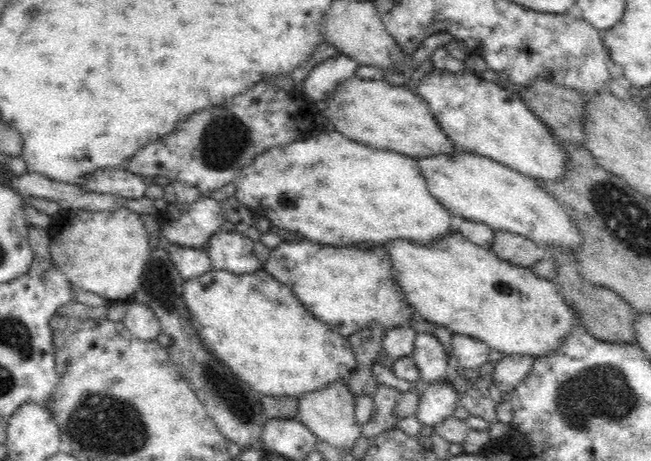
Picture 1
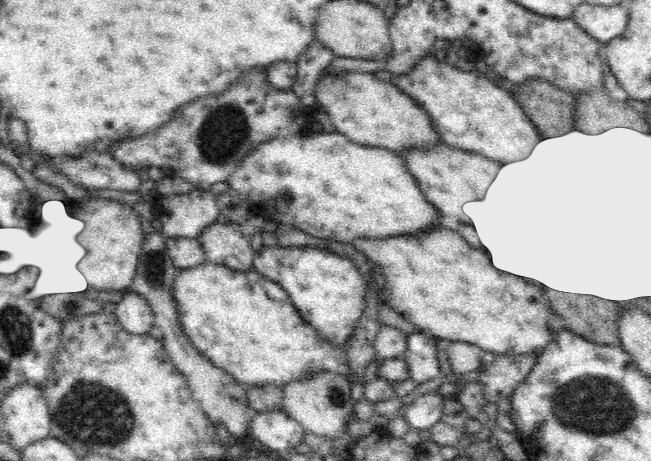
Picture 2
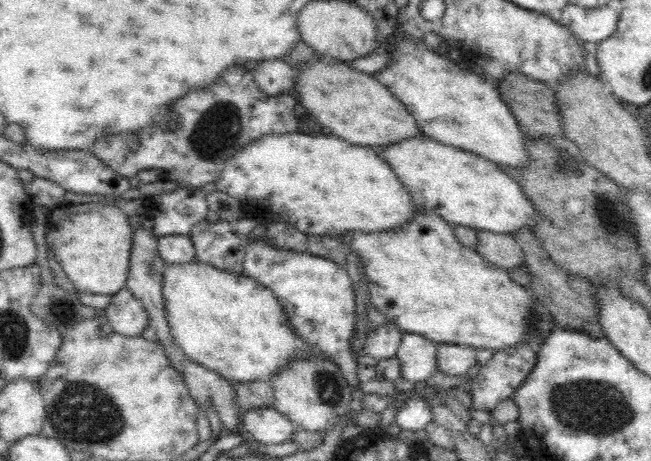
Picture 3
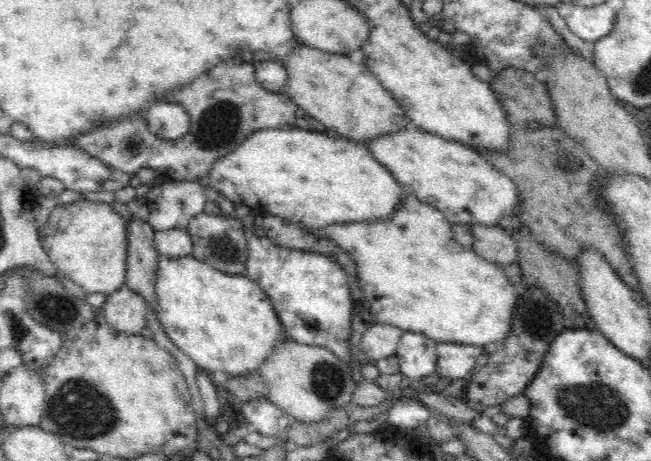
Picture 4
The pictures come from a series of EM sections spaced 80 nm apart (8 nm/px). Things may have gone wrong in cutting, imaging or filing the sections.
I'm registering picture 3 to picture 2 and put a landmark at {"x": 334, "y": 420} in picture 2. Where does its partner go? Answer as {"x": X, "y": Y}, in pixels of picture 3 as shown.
{"x": 329, "y": 423}

